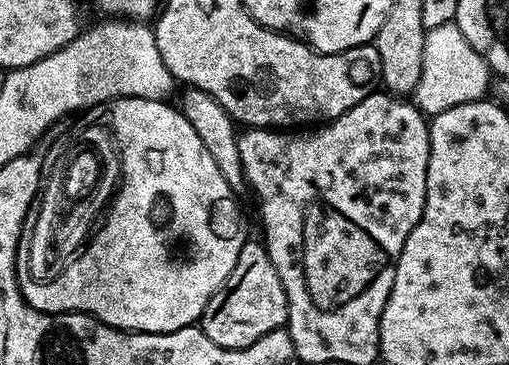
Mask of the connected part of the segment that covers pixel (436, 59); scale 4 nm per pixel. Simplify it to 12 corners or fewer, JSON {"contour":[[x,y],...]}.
{"contour":[[456,23],[427,30],[414,102],[481,100],[492,70]]}

